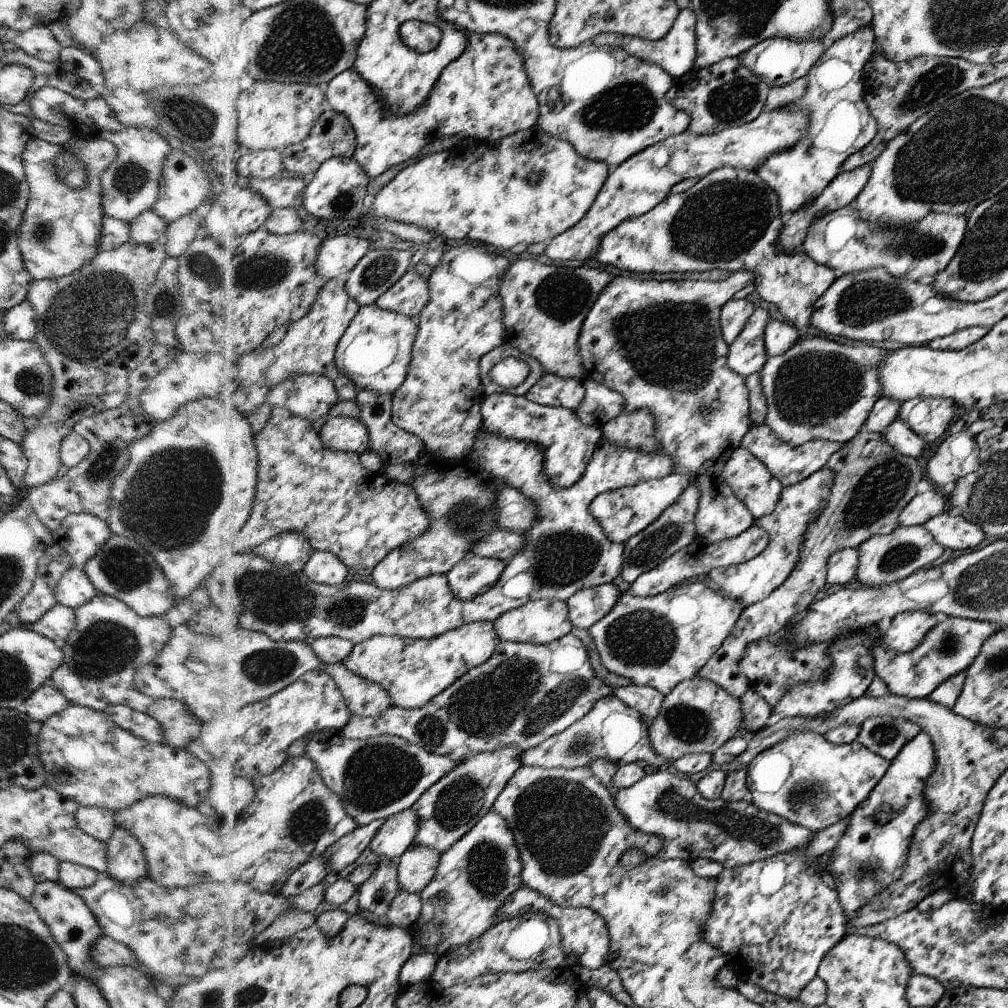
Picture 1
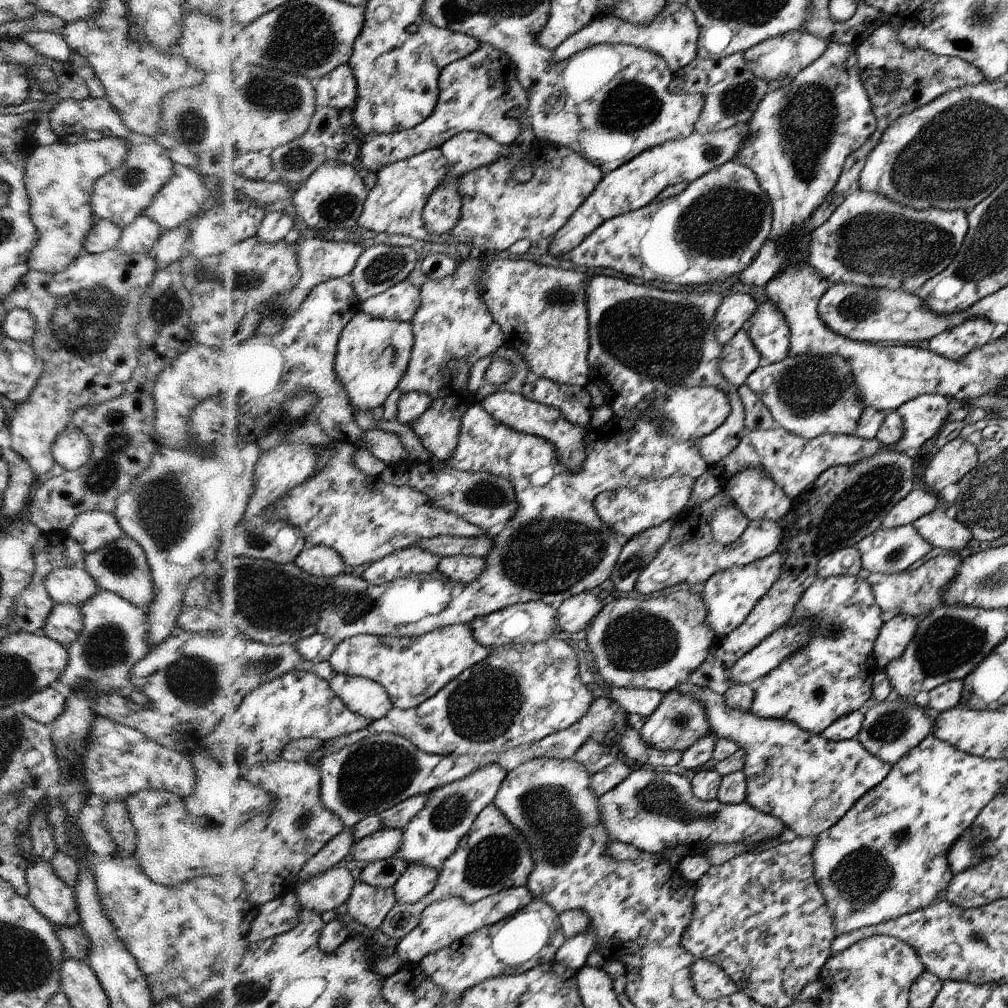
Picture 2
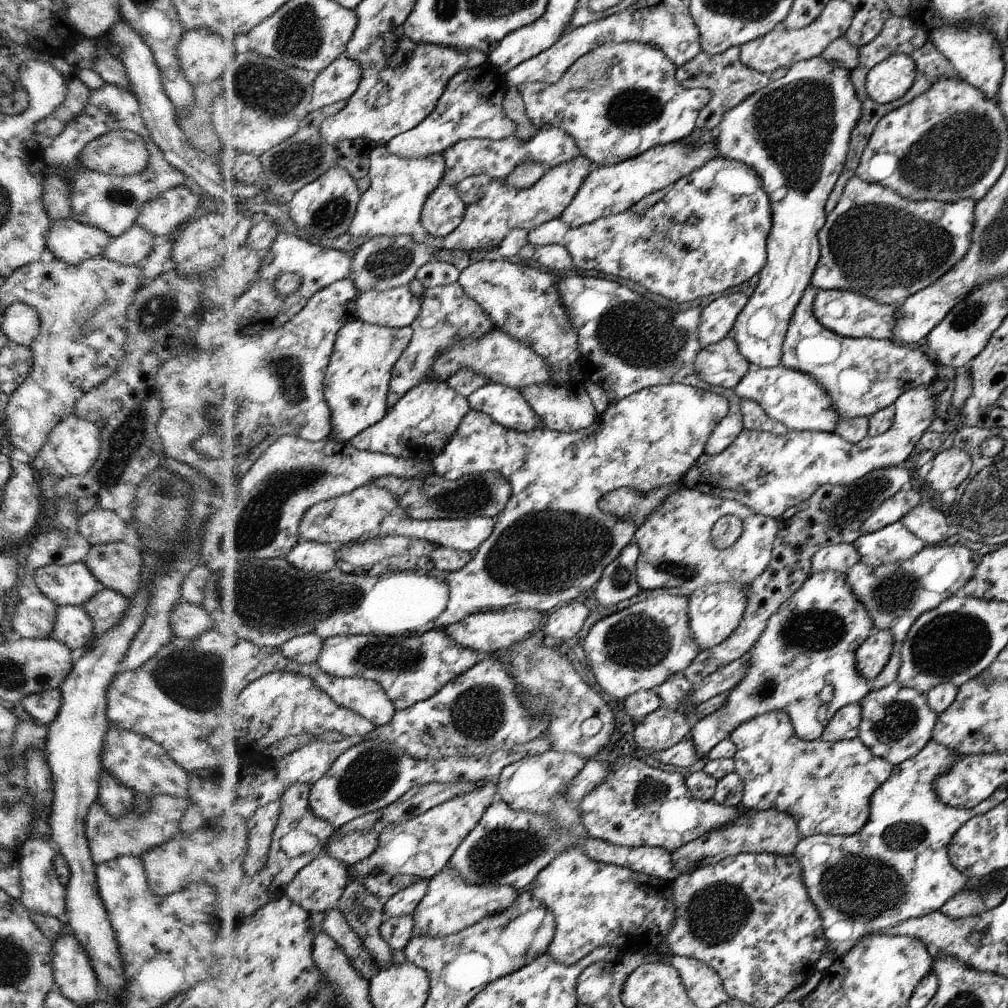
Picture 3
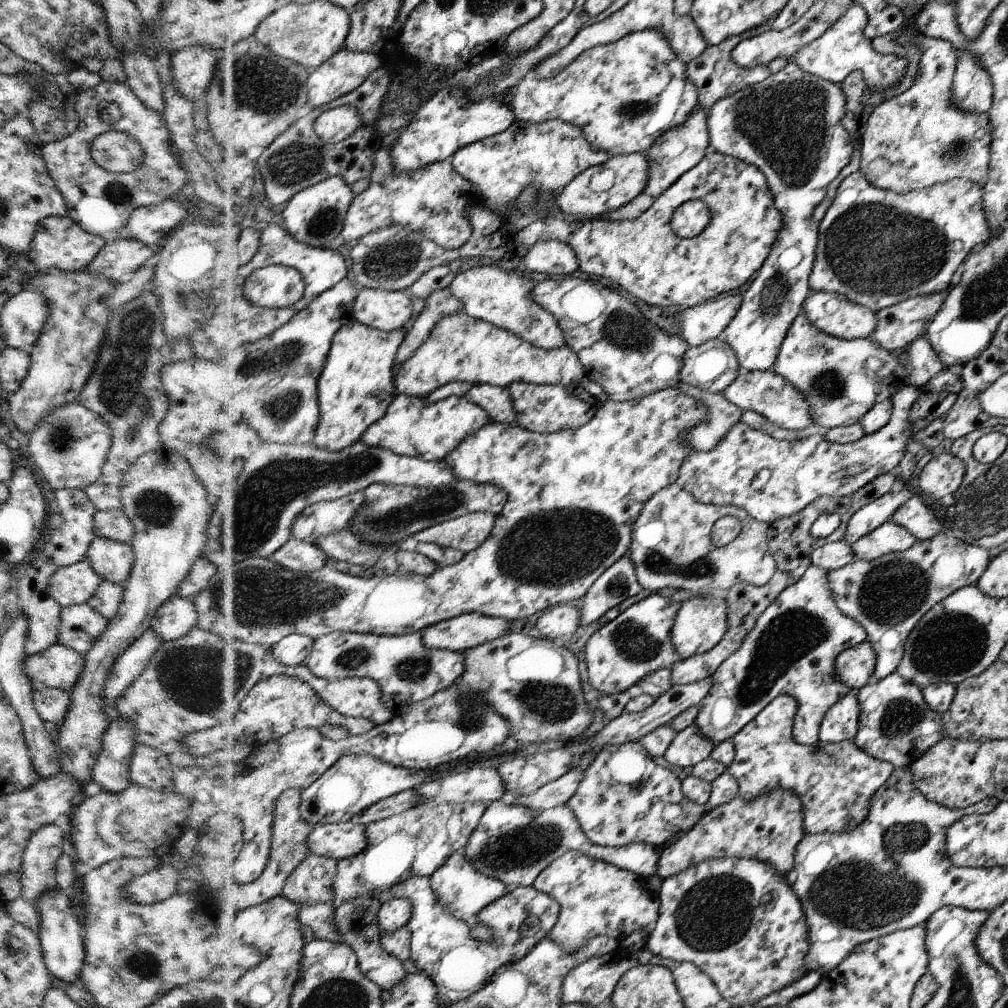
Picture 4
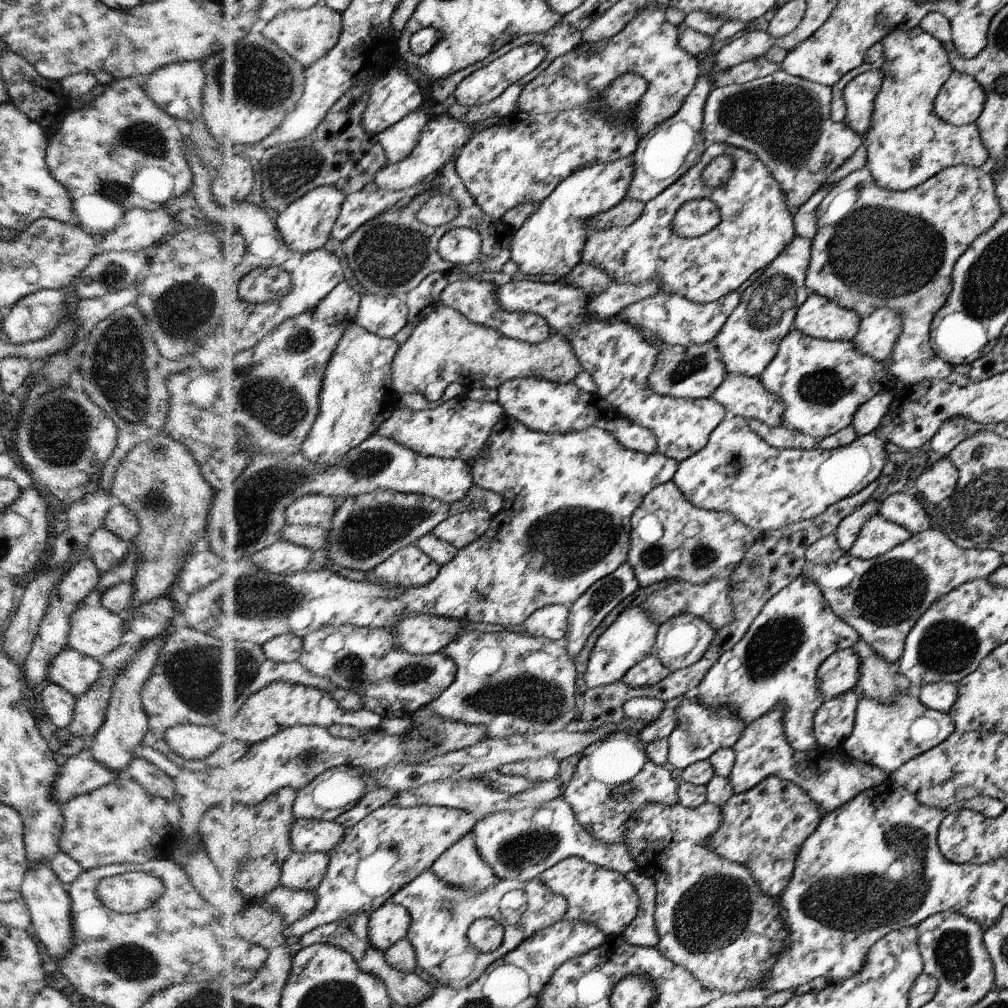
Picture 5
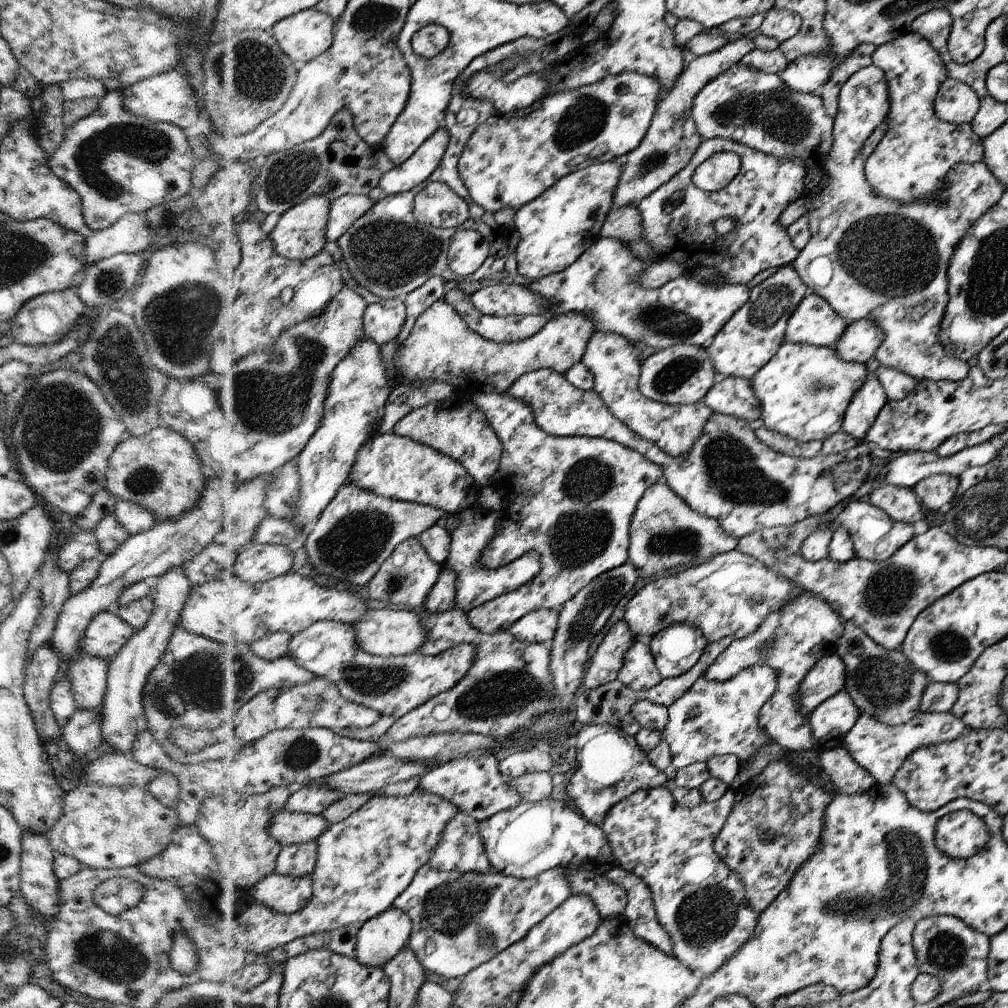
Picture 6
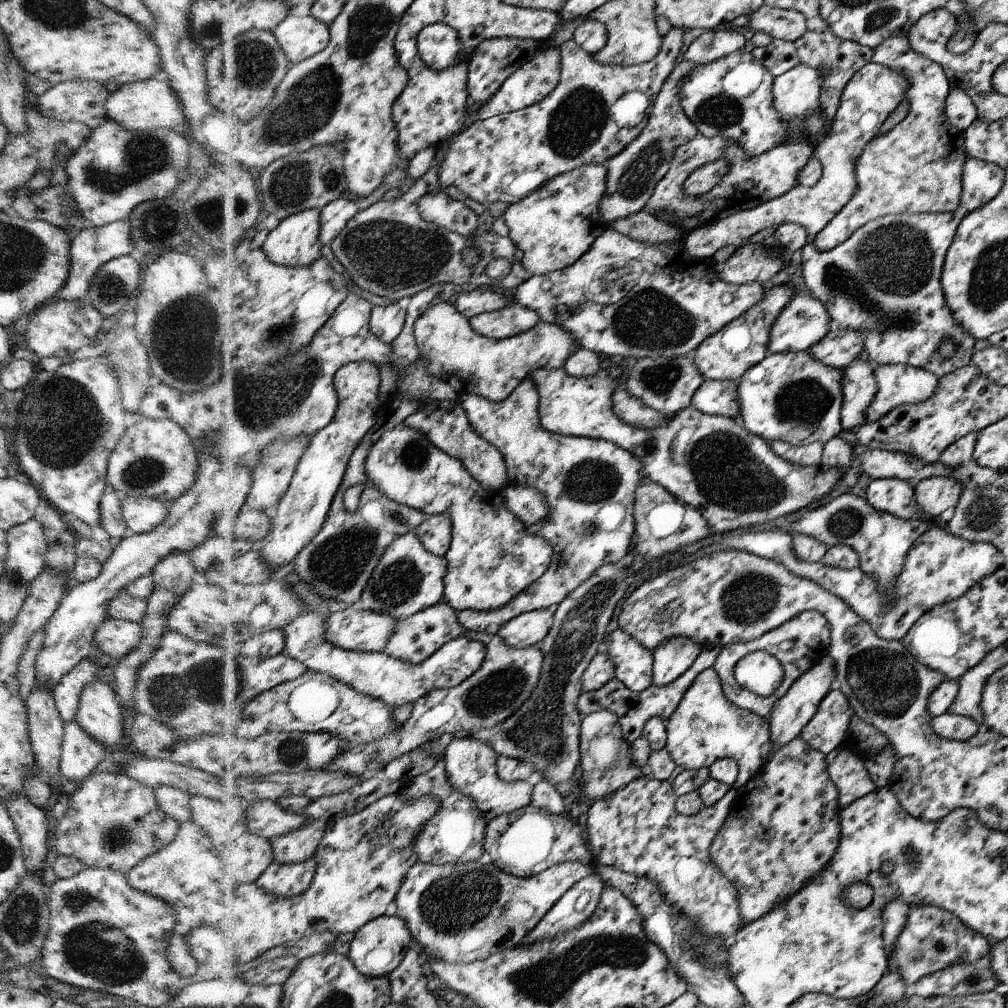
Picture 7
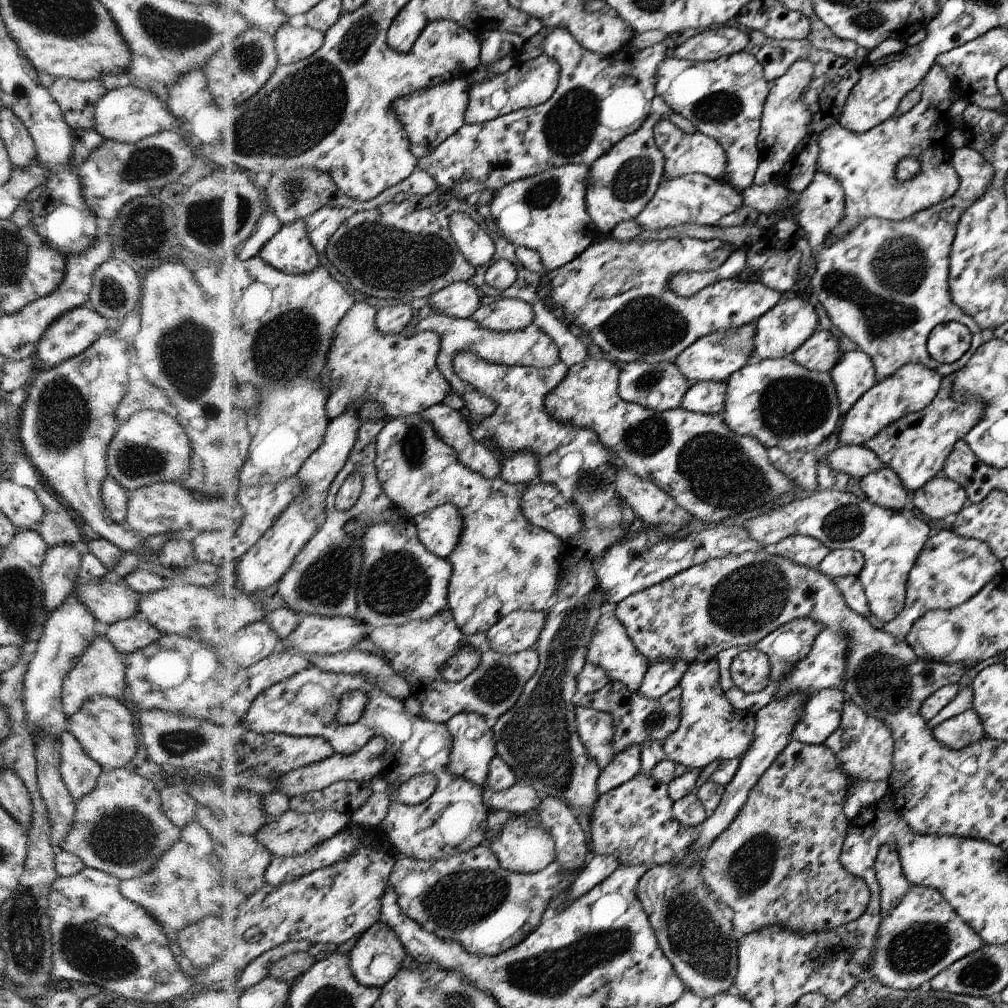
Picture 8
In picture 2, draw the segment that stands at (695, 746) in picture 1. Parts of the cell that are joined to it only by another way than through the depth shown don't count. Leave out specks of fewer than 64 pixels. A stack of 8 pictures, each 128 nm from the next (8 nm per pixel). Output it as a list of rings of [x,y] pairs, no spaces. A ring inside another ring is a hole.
[[[669,691],[659,708],[648,716],[639,732],[640,738],[647,746],[665,752],[678,750],[684,753],[696,743],[696,740],[703,739],[708,732],[711,732],[711,724],[707,718],[707,706],[702,701],[696,700],[692,694]]]

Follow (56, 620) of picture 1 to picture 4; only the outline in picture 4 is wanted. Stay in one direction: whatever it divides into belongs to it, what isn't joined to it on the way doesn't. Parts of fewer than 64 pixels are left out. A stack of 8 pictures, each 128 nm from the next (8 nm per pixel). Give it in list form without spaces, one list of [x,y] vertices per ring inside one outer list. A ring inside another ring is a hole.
[[[87,603],[62,607],[61,620],[58,643],[82,656],[90,652],[110,622]]]

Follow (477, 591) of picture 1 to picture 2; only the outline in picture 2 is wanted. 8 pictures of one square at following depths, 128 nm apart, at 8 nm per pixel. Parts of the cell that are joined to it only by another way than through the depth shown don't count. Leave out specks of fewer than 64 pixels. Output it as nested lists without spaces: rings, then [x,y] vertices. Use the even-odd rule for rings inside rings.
[[[458,554],[450,557],[443,557],[440,562],[439,571],[445,576],[458,580],[462,584],[472,584],[478,574],[482,574],[486,568],[484,557],[476,557],[468,554]]]

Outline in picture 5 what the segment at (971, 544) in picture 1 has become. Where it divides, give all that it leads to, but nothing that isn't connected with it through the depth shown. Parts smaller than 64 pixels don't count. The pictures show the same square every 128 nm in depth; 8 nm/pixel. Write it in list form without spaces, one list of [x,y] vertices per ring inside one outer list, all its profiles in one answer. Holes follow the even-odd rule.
[[[898,492],[885,498],[879,514],[893,523],[903,525],[912,534],[930,529],[928,514],[912,492]]]

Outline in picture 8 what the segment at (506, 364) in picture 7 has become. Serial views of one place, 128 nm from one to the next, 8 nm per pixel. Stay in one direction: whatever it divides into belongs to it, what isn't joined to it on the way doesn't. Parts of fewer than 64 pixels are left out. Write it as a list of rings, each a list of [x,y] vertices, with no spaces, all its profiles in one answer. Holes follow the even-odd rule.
[[[436,312],[435,315],[425,318],[418,325],[418,330],[420,333],[434,331],[442,337],[442,348],[439,353],[440,370],[447,376],[453,390],[465,398],[467,407],[472,408],[472,424],[486,422],[498,410],[499,404],[492,397],[480,393],[478,389],[475,389],[472,384],[459,375],[455,369],[455,358],[459,353],[472,351],[489,363],[509,367],[548,368],[554,367],[561,360],[555,339],[548,336],[548,333],[545,333],[536,324],[527,326],[524,330],[496,332],[484,328],[473,318],[463,319],[450,316],[448,313]]]

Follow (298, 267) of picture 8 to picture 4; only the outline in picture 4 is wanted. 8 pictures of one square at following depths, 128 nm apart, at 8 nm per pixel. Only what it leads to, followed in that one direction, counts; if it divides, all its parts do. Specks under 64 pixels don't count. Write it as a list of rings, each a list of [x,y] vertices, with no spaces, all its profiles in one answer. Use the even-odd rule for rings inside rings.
[[[336,176],[320,182],[320,184],[300,192],[300,195],[291,201],[282,213],[285,219],[285,228],[296,240],[304,242],[304,244],[324,247],[342,235],[348,212],[355,203],[356,196],[354,188],[348,184],[344,176]]]

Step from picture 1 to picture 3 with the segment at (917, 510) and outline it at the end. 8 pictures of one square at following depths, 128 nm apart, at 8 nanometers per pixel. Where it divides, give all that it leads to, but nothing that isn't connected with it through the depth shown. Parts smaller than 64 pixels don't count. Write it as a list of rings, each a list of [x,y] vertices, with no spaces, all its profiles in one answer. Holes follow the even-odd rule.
[[[905,489],[899,494],[892,496],[887,502],[880,504],[880,508],[868,518],[863,525],[862,534],[874,533],[900,521],[904,514],[908,514],[914,506],[921,504],[921,497],[913,489]]]

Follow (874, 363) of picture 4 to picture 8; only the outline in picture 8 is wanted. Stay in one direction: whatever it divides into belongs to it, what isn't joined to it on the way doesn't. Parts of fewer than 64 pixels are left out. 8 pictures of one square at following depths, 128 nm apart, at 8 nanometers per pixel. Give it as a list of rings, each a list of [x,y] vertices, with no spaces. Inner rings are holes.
[[[791,357],[751,361],[732,374],[726,384],[726,407],[721,412],[723,419],[734,432],[758,439],[768,450],[772,447],[787,449],[788,452],[812,450],[836,430],[840,420],[838,389],[834,388],[830,374],[807,369]]]

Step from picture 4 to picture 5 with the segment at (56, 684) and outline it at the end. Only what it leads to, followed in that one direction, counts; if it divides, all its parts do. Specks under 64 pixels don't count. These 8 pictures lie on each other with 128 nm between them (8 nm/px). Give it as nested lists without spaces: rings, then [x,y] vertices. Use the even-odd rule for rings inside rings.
[[[66,644],[49,664],[45,682],[56,682],[75,697],[84,696],[99,678],[101,670],[102,665],[94,657]]]

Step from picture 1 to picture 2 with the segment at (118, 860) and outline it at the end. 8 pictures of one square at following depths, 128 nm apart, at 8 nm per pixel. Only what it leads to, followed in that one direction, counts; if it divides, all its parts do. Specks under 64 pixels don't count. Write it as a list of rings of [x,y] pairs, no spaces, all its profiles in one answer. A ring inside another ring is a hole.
[[[110,800],[103,807],[104,822],[112,840],[118,844],[116,858],[128,858],[136,851],[136,832],[130,821],[126,802]]]

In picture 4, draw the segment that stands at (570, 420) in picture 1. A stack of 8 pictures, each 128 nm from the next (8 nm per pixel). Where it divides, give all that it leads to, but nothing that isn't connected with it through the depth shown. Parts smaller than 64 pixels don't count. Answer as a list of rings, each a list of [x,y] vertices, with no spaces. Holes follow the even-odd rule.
[[[487,383],[473,385],[472,391],[467,395],[467,398],[472,404],[479,405],[480,408],[486,409],[495,422],[506,425],[518,425],[518,418],[516,418],[518,414],[516,414],[516,410],[514,410],[514,406],[512,406],[512,396],[510,396],[508,387],[501,388]]]

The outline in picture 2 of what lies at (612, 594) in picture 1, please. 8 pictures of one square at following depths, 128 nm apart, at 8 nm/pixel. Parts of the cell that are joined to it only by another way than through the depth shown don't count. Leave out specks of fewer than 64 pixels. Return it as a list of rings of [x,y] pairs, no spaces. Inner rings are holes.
[[[584,592],[568,599],[557,609],[560,630],[572,634],[591,627],[595,617],[603,611],[603,596]]]

